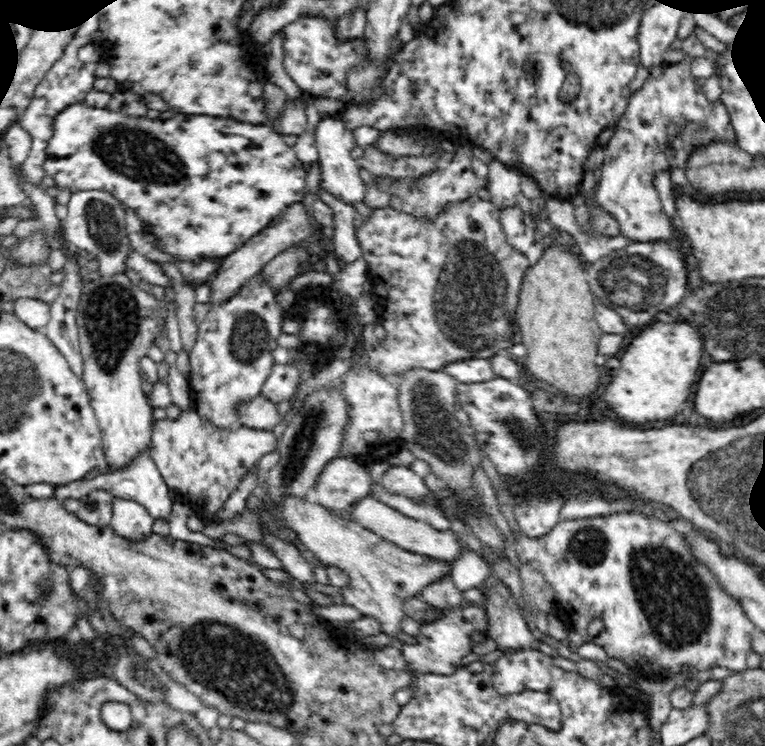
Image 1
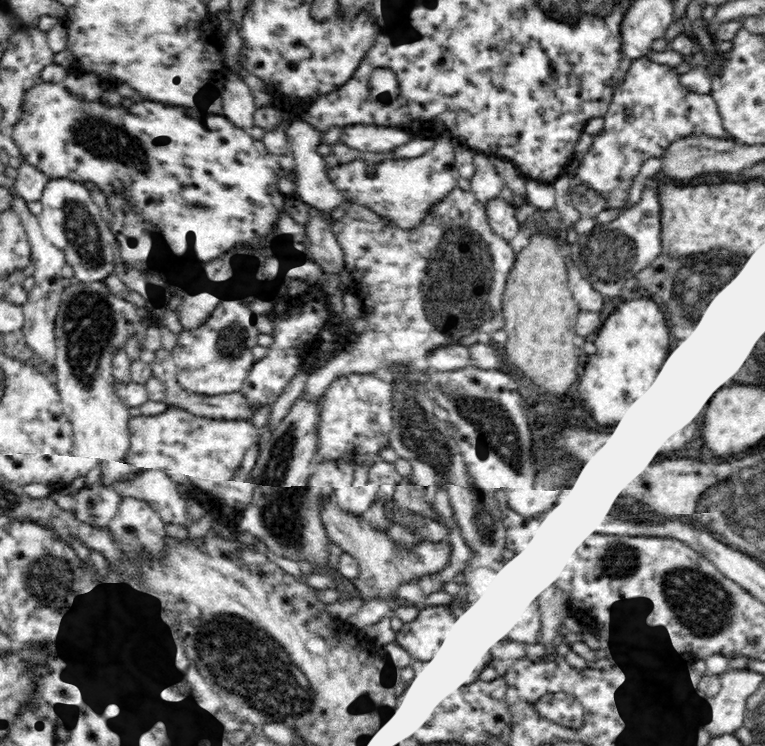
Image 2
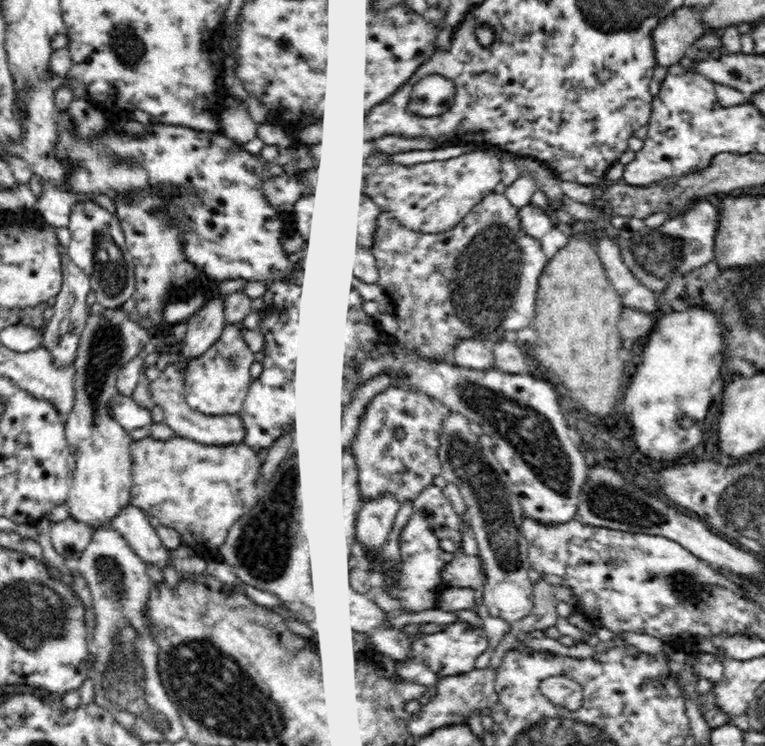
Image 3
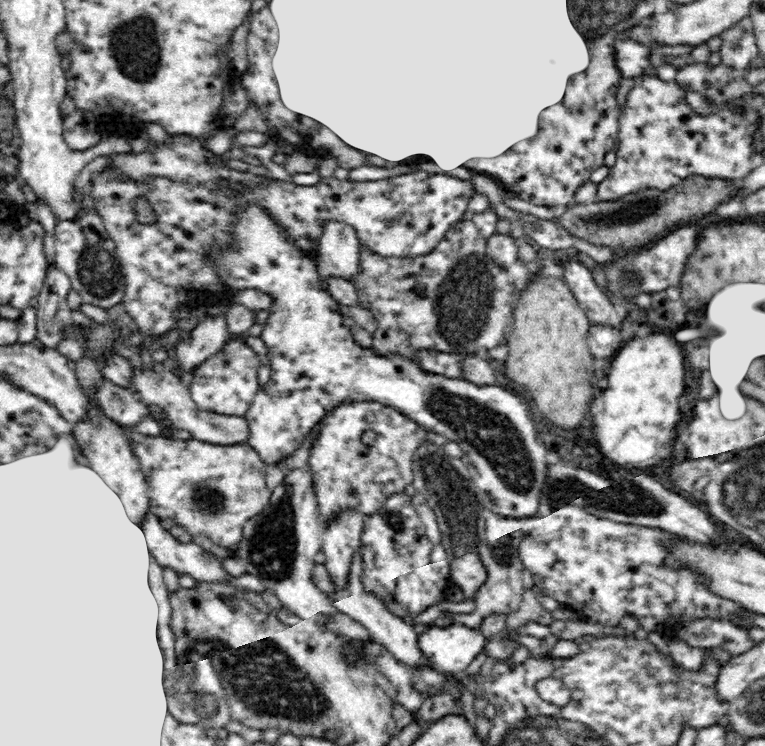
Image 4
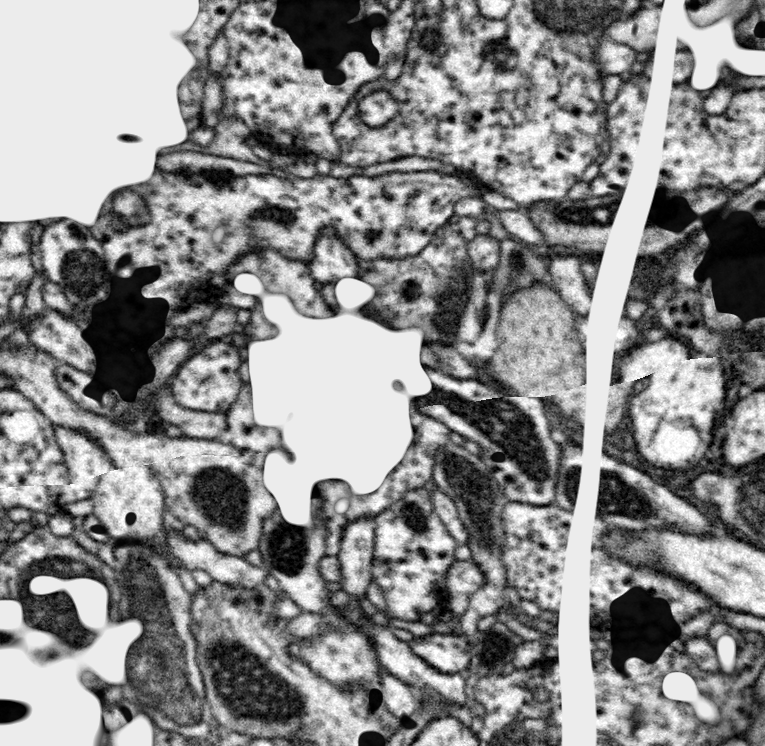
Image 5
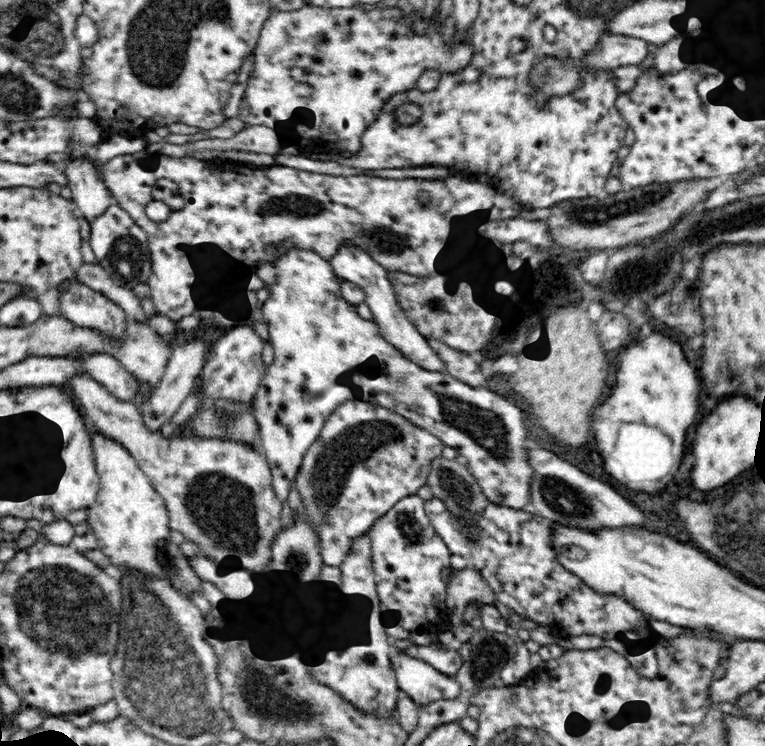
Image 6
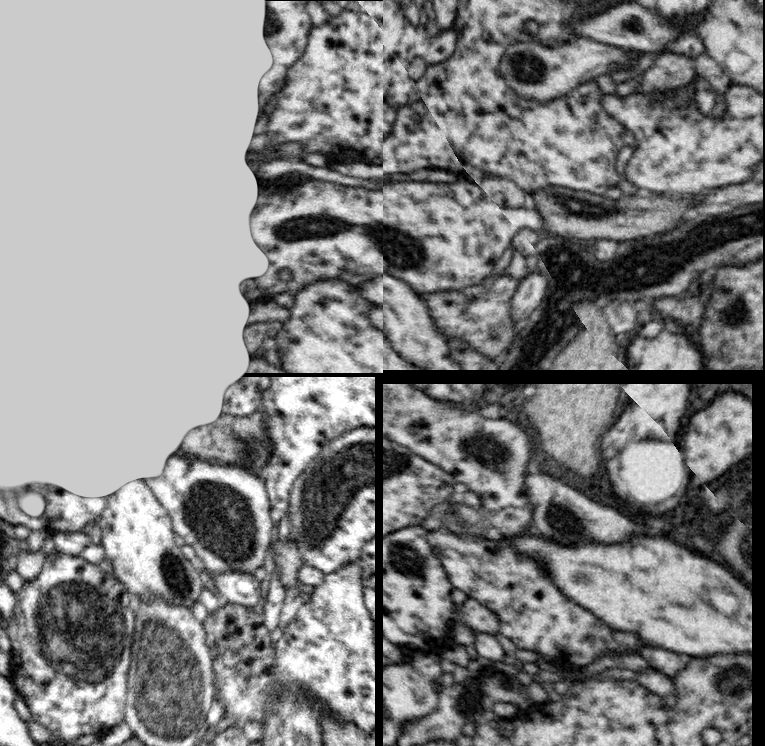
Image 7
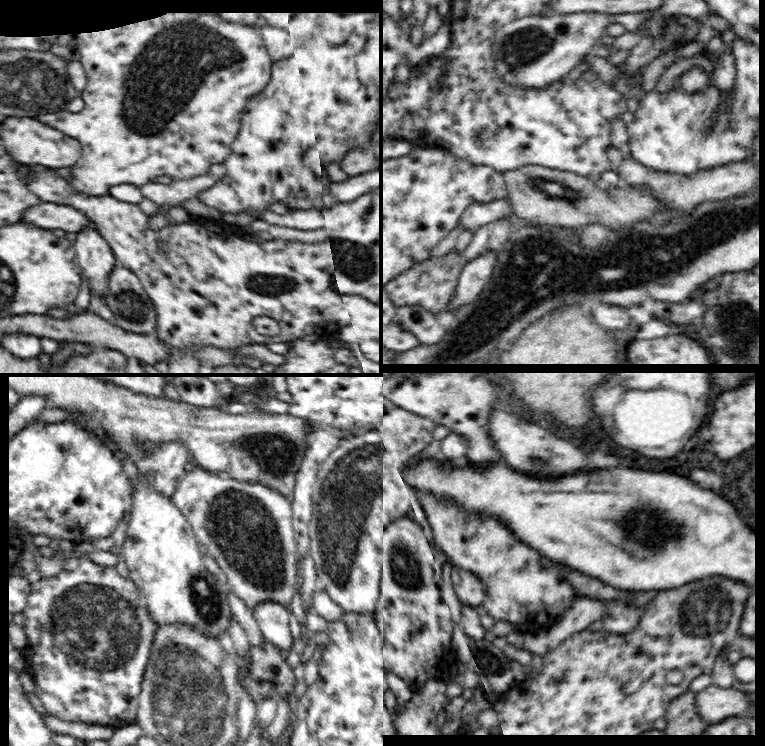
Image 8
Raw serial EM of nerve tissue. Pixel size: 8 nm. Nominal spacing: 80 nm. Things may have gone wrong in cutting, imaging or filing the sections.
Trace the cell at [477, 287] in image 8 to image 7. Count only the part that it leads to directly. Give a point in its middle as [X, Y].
[531, 292]

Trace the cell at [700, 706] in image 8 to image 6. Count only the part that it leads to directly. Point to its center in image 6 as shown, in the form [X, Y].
[750, 740]

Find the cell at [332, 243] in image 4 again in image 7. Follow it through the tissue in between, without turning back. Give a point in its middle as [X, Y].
[409, 331]

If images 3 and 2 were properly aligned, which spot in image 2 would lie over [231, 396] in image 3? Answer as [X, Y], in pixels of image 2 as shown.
[226, 376]

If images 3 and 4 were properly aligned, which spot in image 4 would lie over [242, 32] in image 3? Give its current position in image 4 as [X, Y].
[255, 38]

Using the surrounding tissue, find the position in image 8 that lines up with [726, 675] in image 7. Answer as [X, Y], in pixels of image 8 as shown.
[697, 604]

